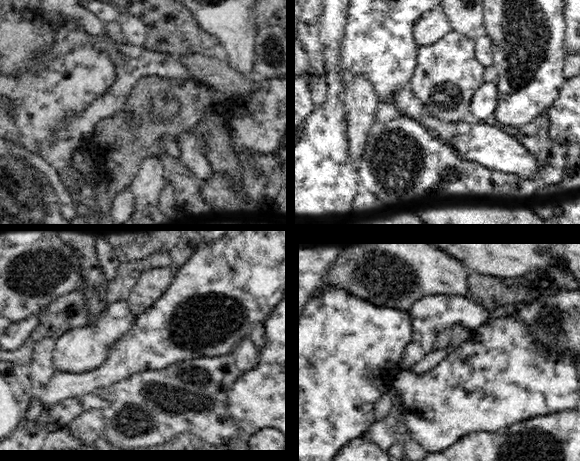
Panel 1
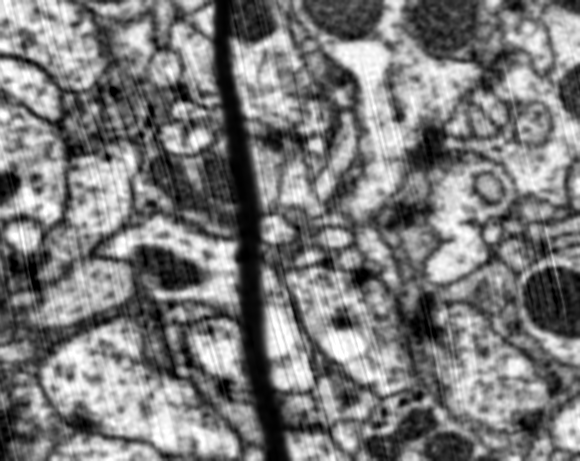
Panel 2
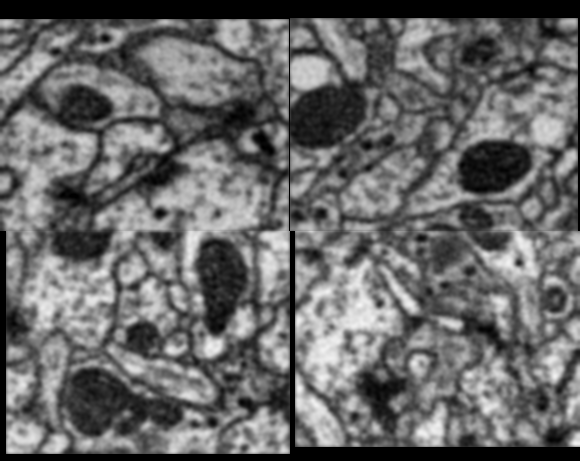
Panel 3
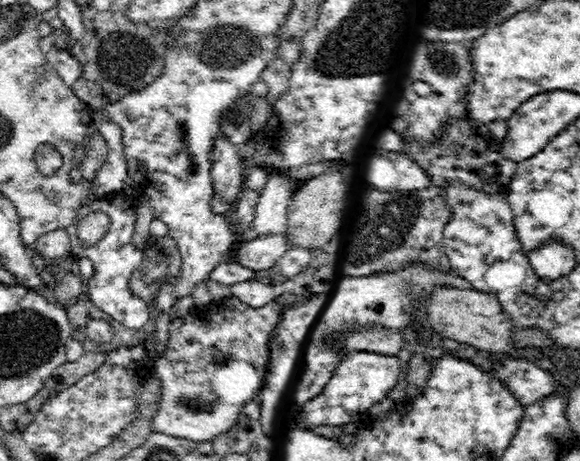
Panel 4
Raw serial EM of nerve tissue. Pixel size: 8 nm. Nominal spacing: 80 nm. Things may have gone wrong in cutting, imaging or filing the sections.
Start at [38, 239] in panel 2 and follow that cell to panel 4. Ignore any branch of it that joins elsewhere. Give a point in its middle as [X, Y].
[554, 260]

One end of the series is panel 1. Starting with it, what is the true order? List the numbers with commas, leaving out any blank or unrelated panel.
1, 3, 4, 2

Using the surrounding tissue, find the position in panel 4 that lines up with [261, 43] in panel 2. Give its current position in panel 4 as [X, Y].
[321, 87]

